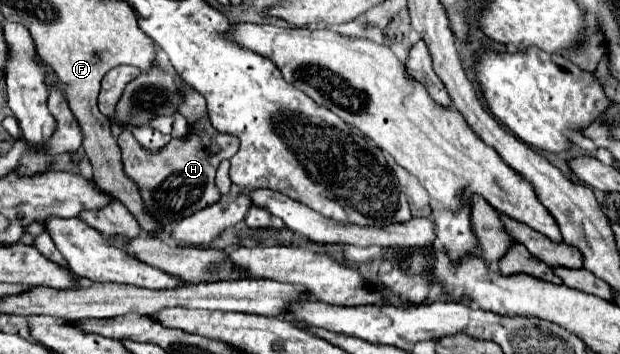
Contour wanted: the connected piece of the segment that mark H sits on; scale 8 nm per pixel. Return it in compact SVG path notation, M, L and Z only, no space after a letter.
M202 117L190 125L188 135L172 139L158 153L144 151L128 129L118 137L118 147L122 149L124 171L128 171L128 177L140 185L140 193L144 197L144 205L148 205L148 211L156 217L156 221L160 221L160 225L170 225L220 199L220 191L214 185L216 169L220 161L230 159L238 151L240 141L236 135L216 131L210 125L210 119Z

